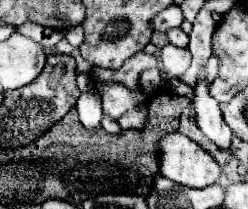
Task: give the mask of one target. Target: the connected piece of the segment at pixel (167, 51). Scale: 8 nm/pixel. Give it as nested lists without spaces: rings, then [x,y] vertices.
[[[168,44],[160,50],[160,60],[162,60],[164,72],[168,72],[171,77],[178,77],[190,67],[192,55],[188,48],[176,48]]]

